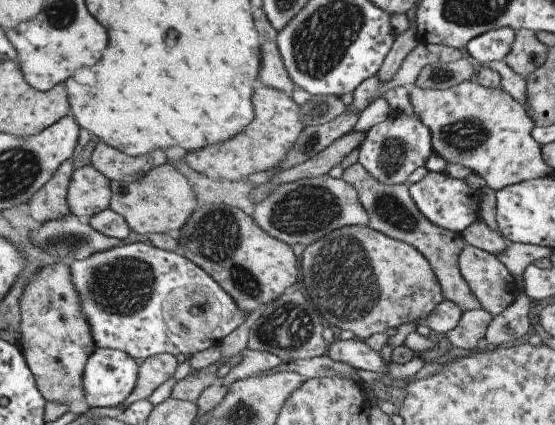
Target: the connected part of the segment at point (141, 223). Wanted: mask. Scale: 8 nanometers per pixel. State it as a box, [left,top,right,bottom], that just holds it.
[108,164,197,234]

